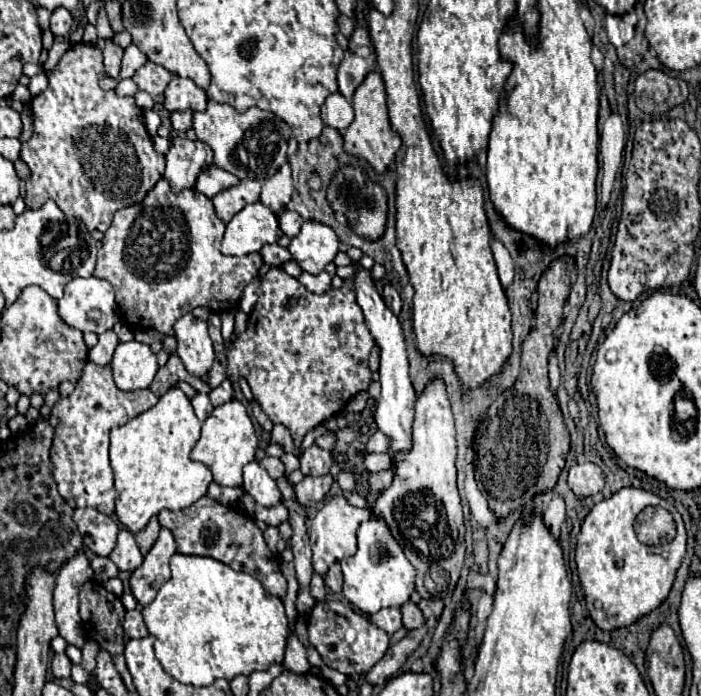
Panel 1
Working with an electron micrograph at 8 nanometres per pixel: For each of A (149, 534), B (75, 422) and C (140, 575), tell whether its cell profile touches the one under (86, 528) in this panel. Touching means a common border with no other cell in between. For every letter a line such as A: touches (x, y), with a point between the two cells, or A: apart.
A: apart
B: touches (93, 508)
C: apart

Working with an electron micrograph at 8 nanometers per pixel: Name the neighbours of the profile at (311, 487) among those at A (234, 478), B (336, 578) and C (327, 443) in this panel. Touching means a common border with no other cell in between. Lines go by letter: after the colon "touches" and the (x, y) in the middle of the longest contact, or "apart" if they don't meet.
A: apart
B: apart
C: apart

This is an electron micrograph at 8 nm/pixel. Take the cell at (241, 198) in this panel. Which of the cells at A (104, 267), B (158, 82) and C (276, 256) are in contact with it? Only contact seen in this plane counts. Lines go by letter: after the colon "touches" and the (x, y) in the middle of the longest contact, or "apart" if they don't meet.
A: touches (215, 212)
B: apart
C: apart

